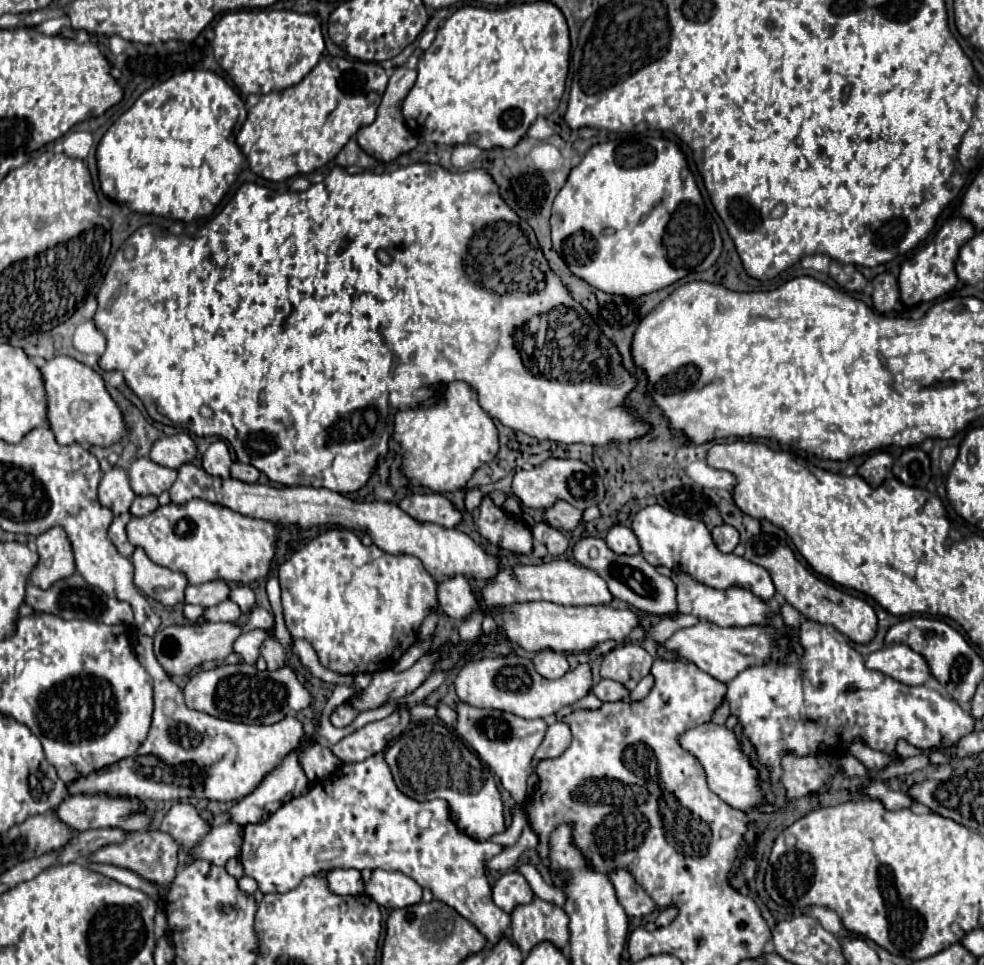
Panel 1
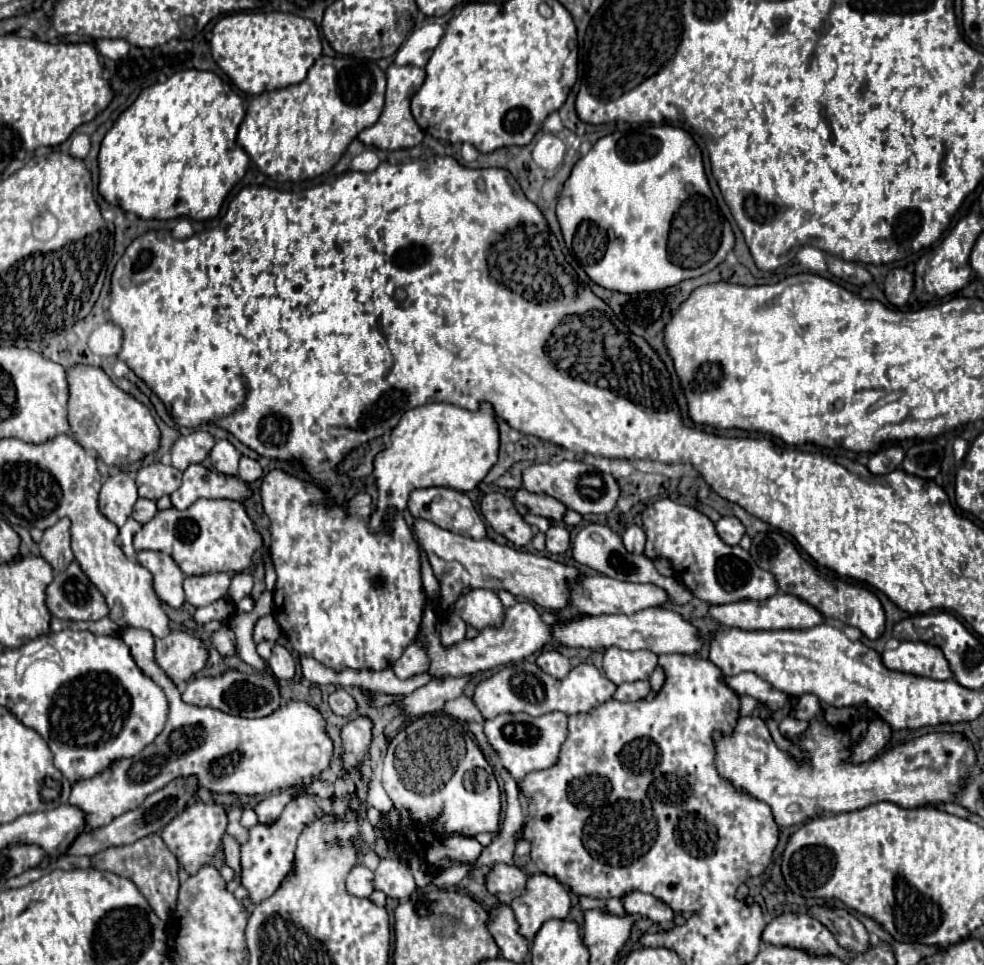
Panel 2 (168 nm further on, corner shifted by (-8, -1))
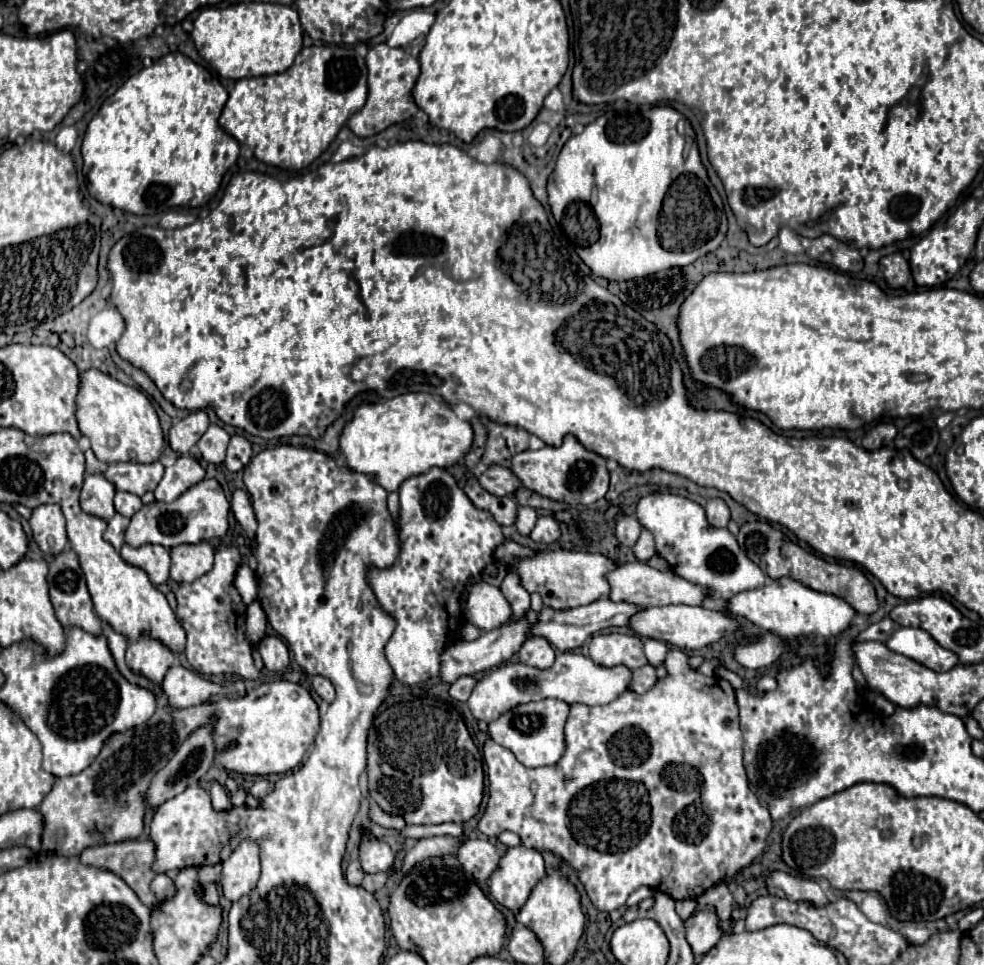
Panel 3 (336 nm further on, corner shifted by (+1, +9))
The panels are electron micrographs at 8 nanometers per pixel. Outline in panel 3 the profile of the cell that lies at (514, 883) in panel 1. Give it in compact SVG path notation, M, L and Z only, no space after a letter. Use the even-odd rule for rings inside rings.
M485 837L467 839L457 849L457 859L461 861L463 869L481 883L485 883L491 877L491 873L497 869L499 857L501 855Z

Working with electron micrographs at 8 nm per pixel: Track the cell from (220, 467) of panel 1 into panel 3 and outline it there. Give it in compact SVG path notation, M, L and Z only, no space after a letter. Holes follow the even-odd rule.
M209 425L209 429L197 443L203 459L215 465L221 465L225 461L227 445L229 445L229 433L219 425Z

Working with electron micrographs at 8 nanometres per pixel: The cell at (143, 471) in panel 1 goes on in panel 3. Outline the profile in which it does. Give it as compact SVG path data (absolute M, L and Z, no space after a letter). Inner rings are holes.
M159 461L149 463L149 465L143 465L143 463L111 463L107 467L107 471L103 473L103 477L107 477L107 481L111 481L115 485L115 489L141 497L147 491L153 491L157 487L157 483L163 477L163 465Z

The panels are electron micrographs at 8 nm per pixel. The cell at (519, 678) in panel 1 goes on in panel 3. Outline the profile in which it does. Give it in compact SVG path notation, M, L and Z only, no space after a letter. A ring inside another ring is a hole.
M573 651L559 653L551 669L535 669L529 665L523 665L519 661L507 661L485 675L477 681L471 697L469 697L469 709L475 719L479 721L495 721L507 709L513 709L515 705L529 703L529 701L541 701L547 697L561 699L569 705L573 703L585 703L585 705L607 705L615 701L615 697L623 695L629 685L631 685L633 671L627 669L625 665L615 665L615 667L601 667L595 665L589 657Z

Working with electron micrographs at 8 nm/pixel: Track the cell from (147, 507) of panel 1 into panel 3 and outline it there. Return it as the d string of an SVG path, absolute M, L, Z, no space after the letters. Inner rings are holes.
M117 491L115 493L115 511L125 515L125 517L131 517L135 515L139 509L141 509L141 499L135 497L133 493L127 493L127 491Z

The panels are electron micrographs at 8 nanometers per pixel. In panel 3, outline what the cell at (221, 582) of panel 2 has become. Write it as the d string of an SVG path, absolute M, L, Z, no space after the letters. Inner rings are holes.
M201 541L199 545L177 545L171 553L171 579L177 583L193 583L205 575L213 565L213 545Z

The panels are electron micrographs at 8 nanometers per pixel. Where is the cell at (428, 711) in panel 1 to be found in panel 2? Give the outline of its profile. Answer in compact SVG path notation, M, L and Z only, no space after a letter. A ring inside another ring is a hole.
M458 697L458 699L452 699L444 705L444 713L460 719L460 721L476 721L476 723L482 723L484 717L480 715L480 711L476 709L474 701L468 699L468 697Z

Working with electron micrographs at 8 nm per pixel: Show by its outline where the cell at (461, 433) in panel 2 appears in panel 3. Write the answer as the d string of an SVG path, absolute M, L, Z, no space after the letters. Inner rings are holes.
M405 393L379 403L357 405L353 419L345 423L339 435L339 451L351 469L373 473L383 489L397 491L407 477L427 473L431 467L455 465L469 451L471 441L471 425L457 419L445 401L429 393Z

